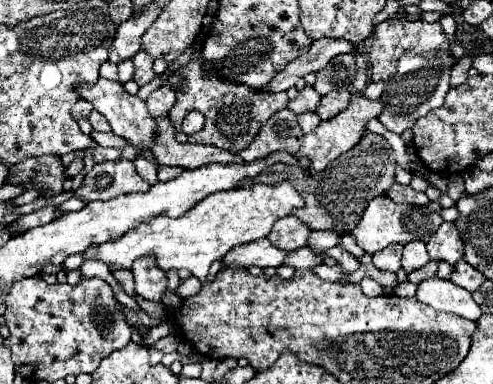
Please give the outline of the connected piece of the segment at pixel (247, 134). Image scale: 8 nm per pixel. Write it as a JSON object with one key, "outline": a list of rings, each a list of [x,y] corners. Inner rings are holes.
{"outline":[[[201,49],[195,53],[195,61],[191,65],[187,65],[187,69],[183,69],[183,73],[177,73],[169,85],[171,89],[177,91],[177,103],[169,113],[169,119],[175,123],[177,129],[177,139],[181,143],[201,143],[201,145],[215,145],[219,149],[231,151],[231,153],[239,153],[243,149],[249,147],[249,143],[253,141],[253,137],[259,133],[259,127],[263,123],[267,123],[267,119],[271,115],[275,115],[277,111],[281,111],[283,107],[287,107],[287,93],[269,93],[267,97],[263,97],[259,91],[251,91],[243,85],[235,85],[223,79],[215,77],[215,71],[211,67],[205,67],[203,61],[199,61],[199,53]],[[185,79],[187,87],[185,91],[179,91],[177,83]],[[187,111],[201,111],[205,115],[205,125],[199,133],[195,135],[185,135],[181,131],[181,121],[185,117]]]}

